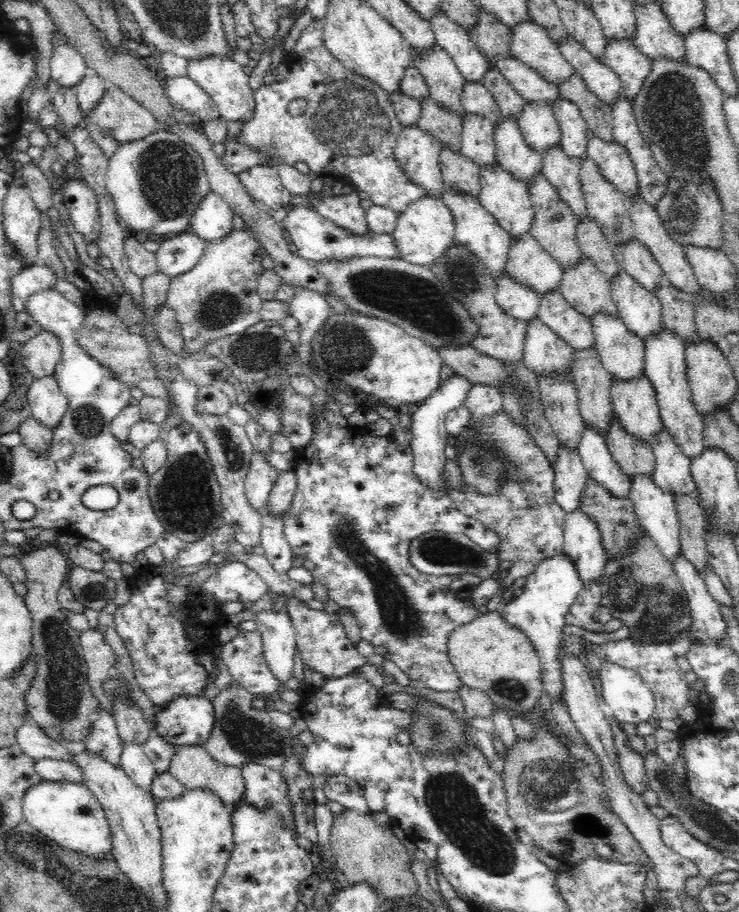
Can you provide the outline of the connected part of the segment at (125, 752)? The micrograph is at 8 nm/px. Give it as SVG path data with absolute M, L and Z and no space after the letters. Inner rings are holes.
M126 742L122 743L122 748L121 766L124 772L132 782L136 783L136 786L152 794L150 784L157 772L150 759L146 757L143 747L140 747L140 744Z

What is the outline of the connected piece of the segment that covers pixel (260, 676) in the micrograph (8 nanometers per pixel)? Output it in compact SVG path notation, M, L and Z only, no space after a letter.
M254 630L254 632L241 631L228 644L222 645L220 657L228 667L232 679L252 695L271 698L280 688L280 683L276 681L276 678L268 669L268 663L266 663L266 657L264 657L263 639L258 630Z

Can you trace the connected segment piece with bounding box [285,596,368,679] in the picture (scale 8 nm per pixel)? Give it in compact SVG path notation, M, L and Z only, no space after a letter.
M289 596L285 607L294 626L300 657L308 668L315 670L325 679L338 679L353 674L368 662L366 658L362 658L362 654L357 652L355 645L347 638L337 613L328 614L322 610L311 610L307 603L293 596Z

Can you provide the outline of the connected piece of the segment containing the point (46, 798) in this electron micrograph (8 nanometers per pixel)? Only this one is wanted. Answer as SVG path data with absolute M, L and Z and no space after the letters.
M42 780L30 786L22 800L23 820L37 828L46 838L52 838L58 846L90 858L108 858L112 850L112 833L103 806L84 785L78 782Z

